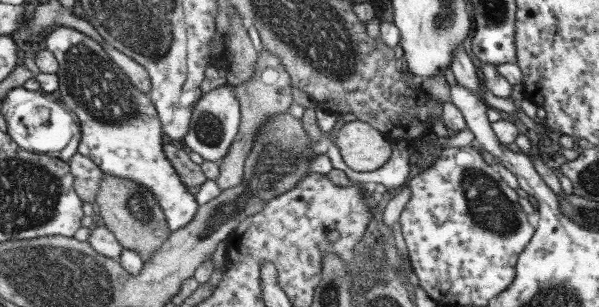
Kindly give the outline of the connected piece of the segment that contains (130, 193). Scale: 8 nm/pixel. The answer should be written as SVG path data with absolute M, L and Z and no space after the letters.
M101 172L101 179L98 183L98 190L94 201L97 203L97 211L99 211L99 217L103 220L104 226L111 231L122 248L135 251L142 263L145 263L155 253L157 247L164 242L155 241L153 237L165 239L169 235L159 204L137 182Z

